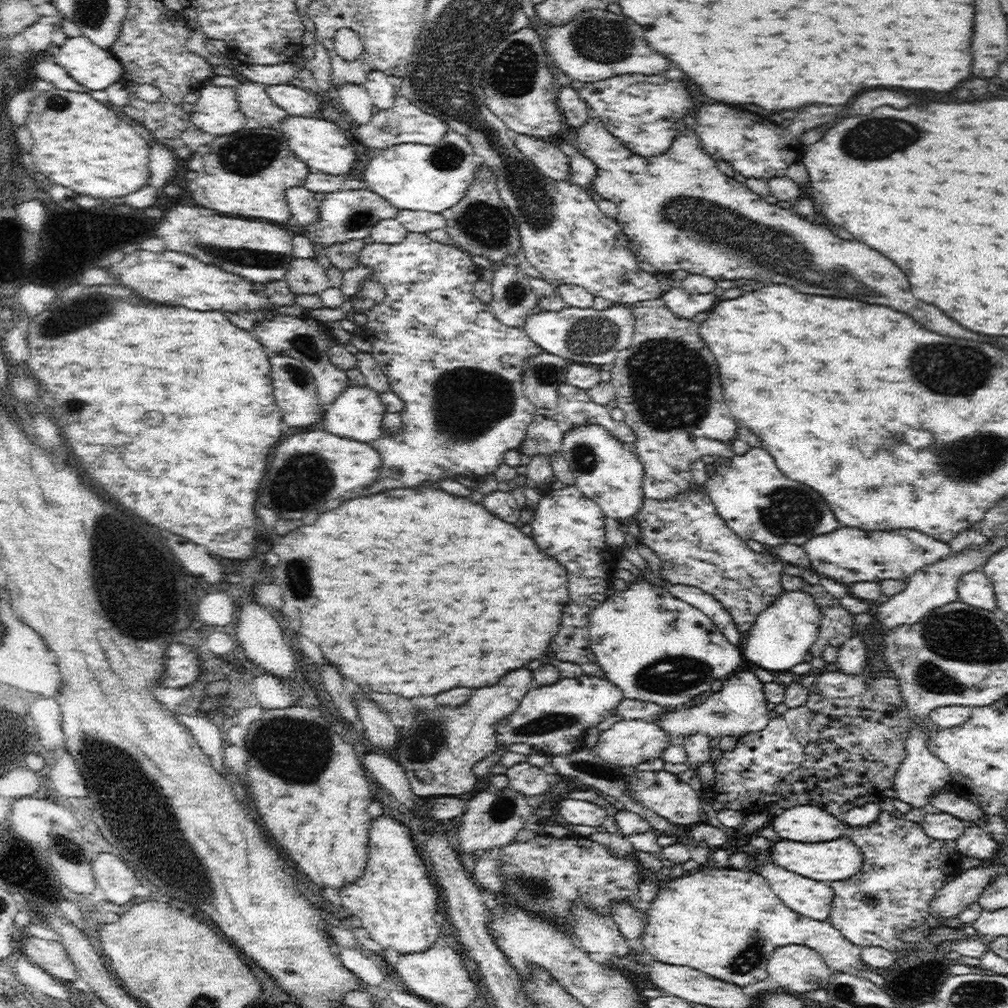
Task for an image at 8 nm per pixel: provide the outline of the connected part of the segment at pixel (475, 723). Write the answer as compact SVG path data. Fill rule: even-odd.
M520 668L490 688L474 690L470 700L462 706L439 705L440 708L428 708L416 714L414 724L396 746L395 757L406 768L419 801L441 795L457 796L474 790L478 778L474 773L476 762L497 750L496 724L518 708L530 688L532 672Z

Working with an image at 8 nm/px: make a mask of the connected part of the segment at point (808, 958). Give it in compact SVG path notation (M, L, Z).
M801 945L778 948L768 960L767 973L780 988L805 993L826 986L833 974L818 952Z

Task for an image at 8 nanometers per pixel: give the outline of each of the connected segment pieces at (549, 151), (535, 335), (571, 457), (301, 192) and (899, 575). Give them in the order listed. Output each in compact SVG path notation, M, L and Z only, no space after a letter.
M517 133L513 135L515 145L528 156L542 174L554 180L569 178L569 158L557 145L545 138Z
M613 304L606 310L566 306L558 312L543 310L530 315L523 329L546 352L561 356L569 362L600 366L612 364L618 352L631 345L634 332L632 314L634 306L622 304Z
M584 423L574 425L566 431L561 446L570 471L576 477L576 486L603 509L606 517L615 520L633 519L640 512L645 497L641 487L644 466L632 445L616 439L600 424Z
M304 185L292 186L286 190L288 208L298 225L305 229L316 224L320 218L320 202L316 200L316 193L308 190Z
M842 526L834 534L822 538L816 536L804 544L806 554L812 560L811 566L820 576L832 578L843 585L854 582L879 582L880 580L907 580L914 572L934 562L948 558L949 543L930 538L913 530L862 532L858 528Z

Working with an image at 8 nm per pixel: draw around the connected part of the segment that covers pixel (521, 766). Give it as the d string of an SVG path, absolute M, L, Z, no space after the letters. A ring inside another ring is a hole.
M529 761L512 765L505 773L509 786L535 801L536 796L546 794L552 785L552 777L542 767L533 766Z

